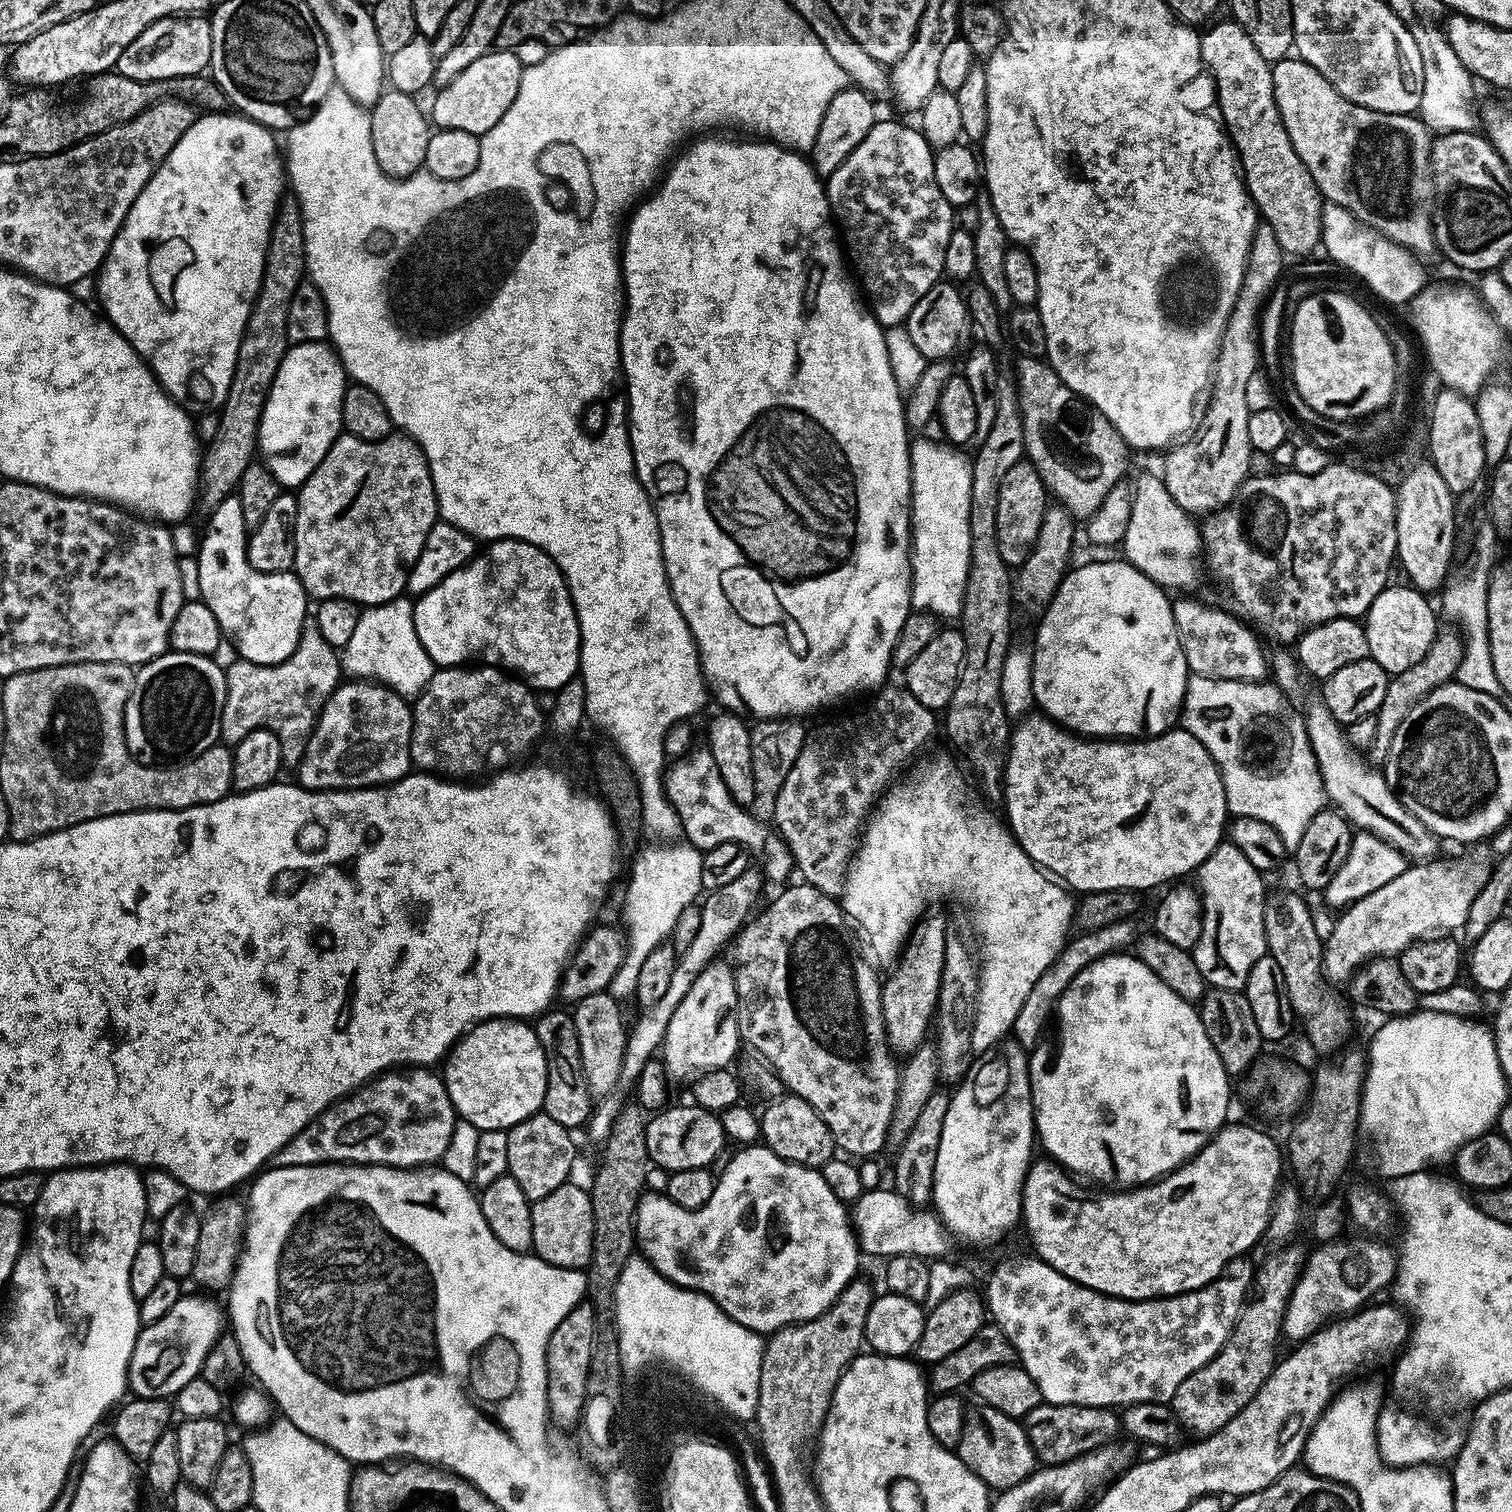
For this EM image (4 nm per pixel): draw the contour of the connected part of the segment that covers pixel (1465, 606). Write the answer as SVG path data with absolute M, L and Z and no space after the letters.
M1478 558L1472 570L1466 575L1455 580L1451 579L1441 591L1442 598L1438 603L1439 615L1458 625L1457 629L1464 637L1464 652L1462 662L1456 671L1457 683L1476 690L1482 694L1502 700L1506 698L1501 683L1494 671L1493 658L1490 653L1489 642L1489 578L1490 566L1486 559Z

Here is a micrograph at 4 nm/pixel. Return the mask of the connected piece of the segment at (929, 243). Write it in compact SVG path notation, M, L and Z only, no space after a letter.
M881 119L870 130L870 134L866 134L866 138L862 138L862 142L858 142L858 146L852 151L850 158L846 158L846 162L842 162L842 166L838 166L838 170L834 170L834 174L827 177L826 191L828 204L832 208L832 215L842 233L842 240L846 245L847 255L850 257L851 267L854 272L854 267L856 267L855 275L858 280L858 275L860 275L859 283L862 285L862 292L870 305L872 315L876 317L880 327L885 330L903 325L907 321L910 310L914 310L918 298L922 298L922 294L926 294L926 290L930 290L930 286L934 286L945 275L946 248L954 229L954 222L952 222L954 209L950 202L946 202L946 198L942 198L942 190L938 190L938 178L934 178L934 149L928 145L924 133L920 131L919 127L907 128L906 125L899 124L896 120Z

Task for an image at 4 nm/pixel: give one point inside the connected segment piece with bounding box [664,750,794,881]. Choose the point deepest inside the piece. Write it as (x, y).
(709, 816)

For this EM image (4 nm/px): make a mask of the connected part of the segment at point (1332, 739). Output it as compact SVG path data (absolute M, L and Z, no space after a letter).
M1316 698L1305 706L1302 723L1306 726L1310 754L1316 760L1318 778L1324 783L1327 803L1353 829L1369 832L1370 835L1384 840L1403 853L1409 861L1431 861L1435 857L1432 855L1436 852L1436 844L1438 845L1437 837L1424 828L1418 818L1411 816L1402 806L1402 802L1398 802L1398 798L1384 781L1383 771L1366 762L1365 757L1348 743L1345 729L1332 717L1330 710L1326 710L1323 699Z

